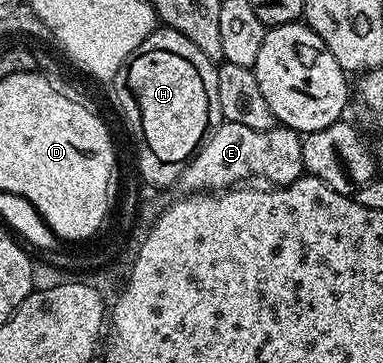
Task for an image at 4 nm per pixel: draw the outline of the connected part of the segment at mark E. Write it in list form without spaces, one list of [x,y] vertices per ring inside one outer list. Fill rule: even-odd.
[[[223,120],[202,142],[197,153],[186,162],[180,185],[186,191],[221,191],[241,186],[249,177],[259,177],[259,182],[274,187],[291,185],[303,176],[302,137],[295,129],[275,127],[266,131],[254,131],[241,123]]]

